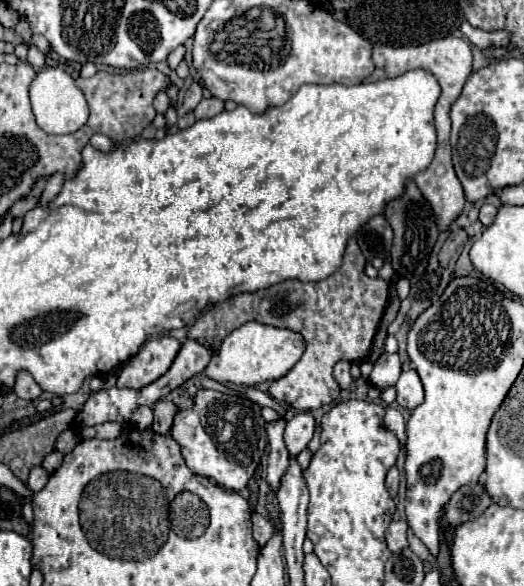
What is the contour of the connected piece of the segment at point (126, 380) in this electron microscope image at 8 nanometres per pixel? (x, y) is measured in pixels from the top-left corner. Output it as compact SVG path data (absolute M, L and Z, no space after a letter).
M172 336L150 338L140 348L140 352L122 366L118 374L118 386L144 388L152 384L162 374L166 374L166 370L172 366L180 348L182 348L182 342Z

